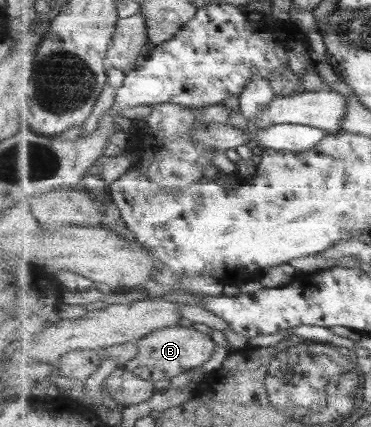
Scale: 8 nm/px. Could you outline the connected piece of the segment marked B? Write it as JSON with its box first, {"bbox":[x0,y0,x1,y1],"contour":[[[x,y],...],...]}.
{"bbox":[126,325,216,382],"contour":[[[181,325],[162,328],[144,336],[138,342],[139,354],[126,365],[130,372],[143,380],[157,382],[160,380],[171,380],[179,374],[187,373],[191,368],[203,366],[211,360],[216,351],[216,342],[212,336],[207,336],[199,330],[185,328]]]}

